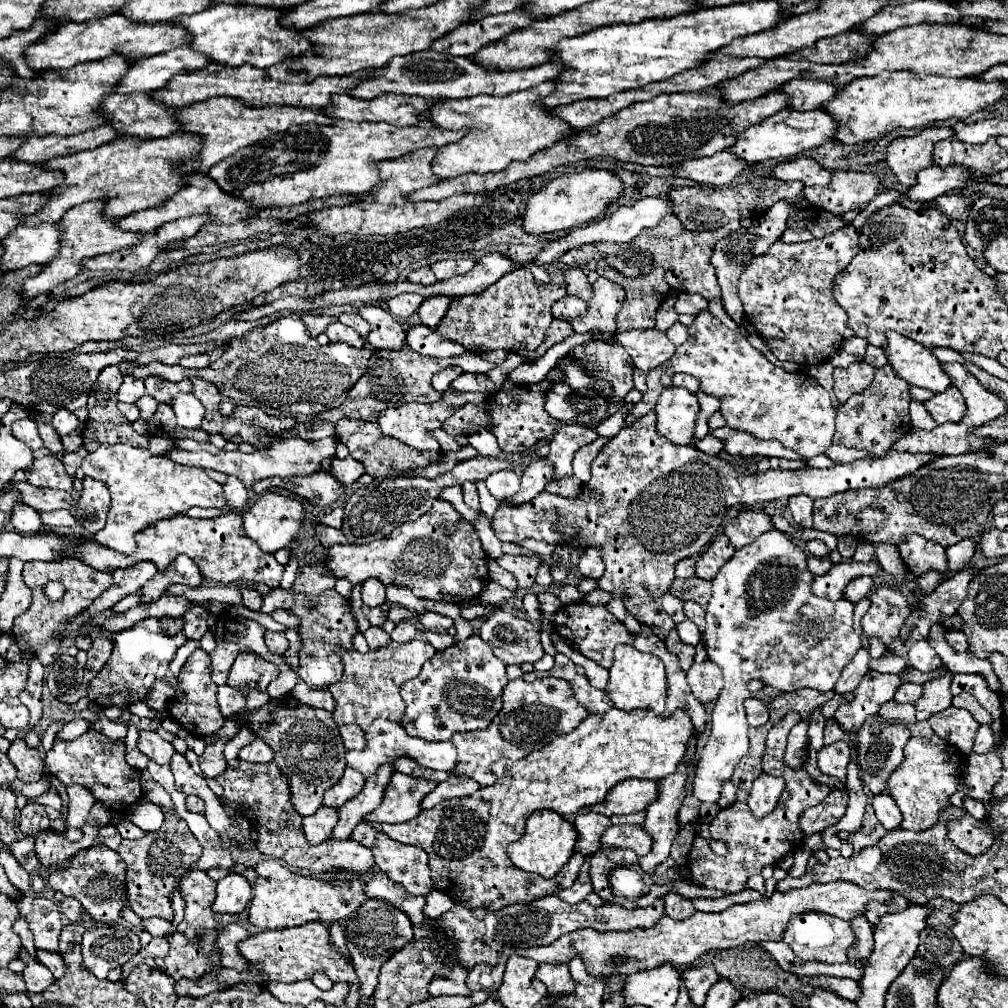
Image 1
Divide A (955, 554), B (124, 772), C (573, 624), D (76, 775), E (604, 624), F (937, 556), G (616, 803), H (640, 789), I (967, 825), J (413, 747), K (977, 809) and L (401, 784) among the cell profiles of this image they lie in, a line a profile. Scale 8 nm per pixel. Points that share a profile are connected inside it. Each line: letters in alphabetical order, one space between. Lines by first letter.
A
B D
C E
F
G H
I
J
K
L

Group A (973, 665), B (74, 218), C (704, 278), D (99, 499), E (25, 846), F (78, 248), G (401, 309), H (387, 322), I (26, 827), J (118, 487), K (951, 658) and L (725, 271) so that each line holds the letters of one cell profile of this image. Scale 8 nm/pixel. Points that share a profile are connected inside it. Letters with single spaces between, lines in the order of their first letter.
A K
B F
C
D
E
G
H
I
J
L

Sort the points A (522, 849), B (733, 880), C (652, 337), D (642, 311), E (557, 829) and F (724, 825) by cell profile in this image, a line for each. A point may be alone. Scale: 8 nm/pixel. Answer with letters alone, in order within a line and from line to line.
A E
B F
C
D

